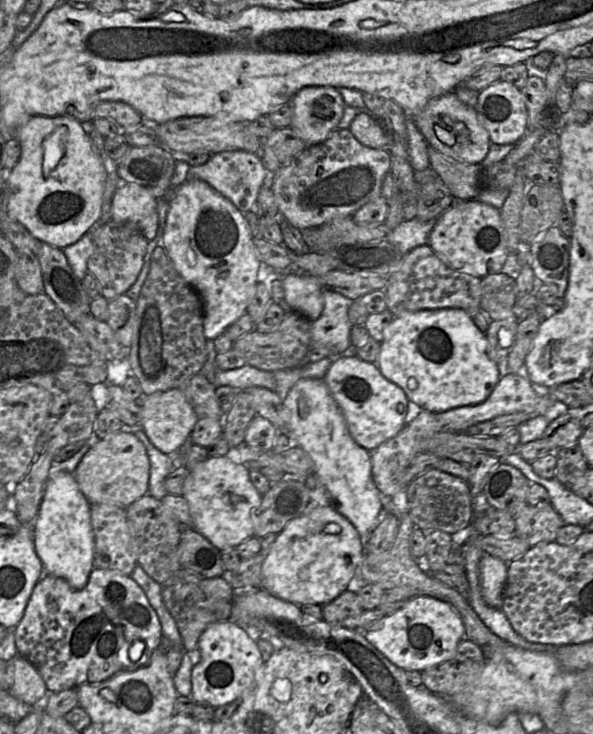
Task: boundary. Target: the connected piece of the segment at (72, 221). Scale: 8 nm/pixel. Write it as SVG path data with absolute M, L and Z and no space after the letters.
M33 116L14 134L21 144L18 163L6 173L5 204L8 216L21 223L38 240L58 248L78 241L101 217L107 179L104 162L95 152L89 135L73 116Z

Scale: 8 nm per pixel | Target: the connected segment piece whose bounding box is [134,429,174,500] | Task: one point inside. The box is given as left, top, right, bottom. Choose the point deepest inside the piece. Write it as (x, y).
(161, 464)

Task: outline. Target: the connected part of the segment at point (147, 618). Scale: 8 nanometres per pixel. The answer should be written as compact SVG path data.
M94 568L91 571L86 586L81 590L73 589L63 578L52 575L44 575L34 586L23 617L12 631L18 653L17 655L27 659L36 668L45 682L49 693L57 693L67 689L76 689L84 684L101 682L110 678L114 673L122 668L133 667L136 662L131 661L129 657L129 649L132 643L136 640L142 640L145 642L145 647L139 650L139 657L147 650L148 657L145 662L147 664L152 651L160 646L163 639L162 628L158 615L151 606L145 592L137 584L137 582L135 582L130 576L121 573L120 571L98 568Z

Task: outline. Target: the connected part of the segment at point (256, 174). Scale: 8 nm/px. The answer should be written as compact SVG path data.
M233 150L211 154L205 163L190 166L186 181L194 179L205 181L230 200L242 213L246 213L251 211L265 178L266 168L257 154L245 150Z

